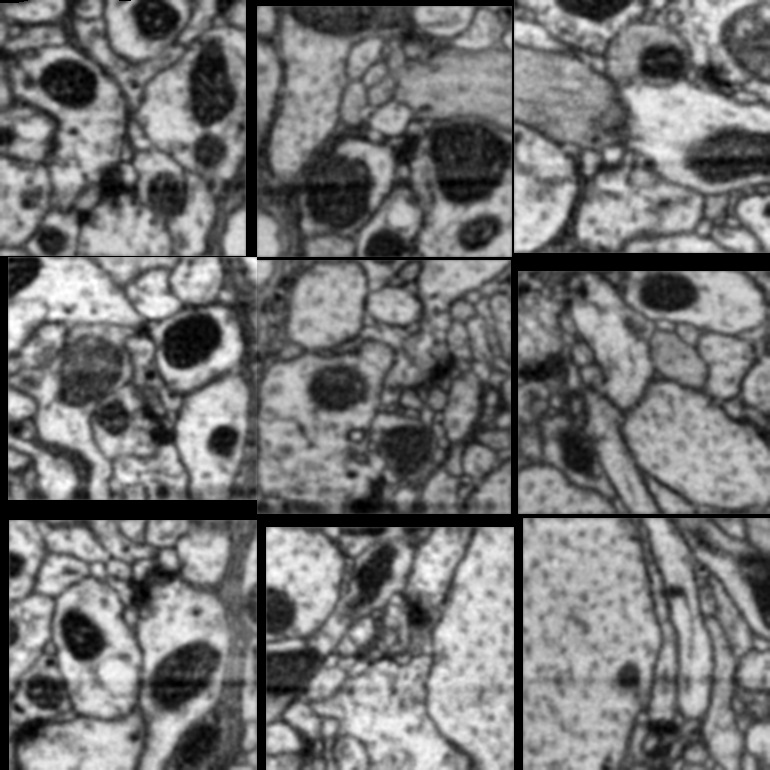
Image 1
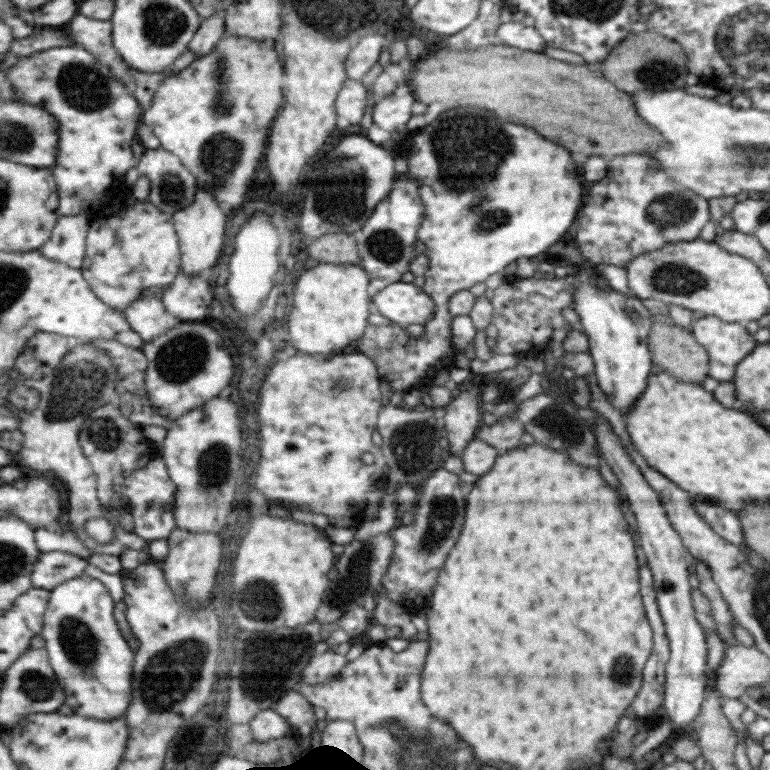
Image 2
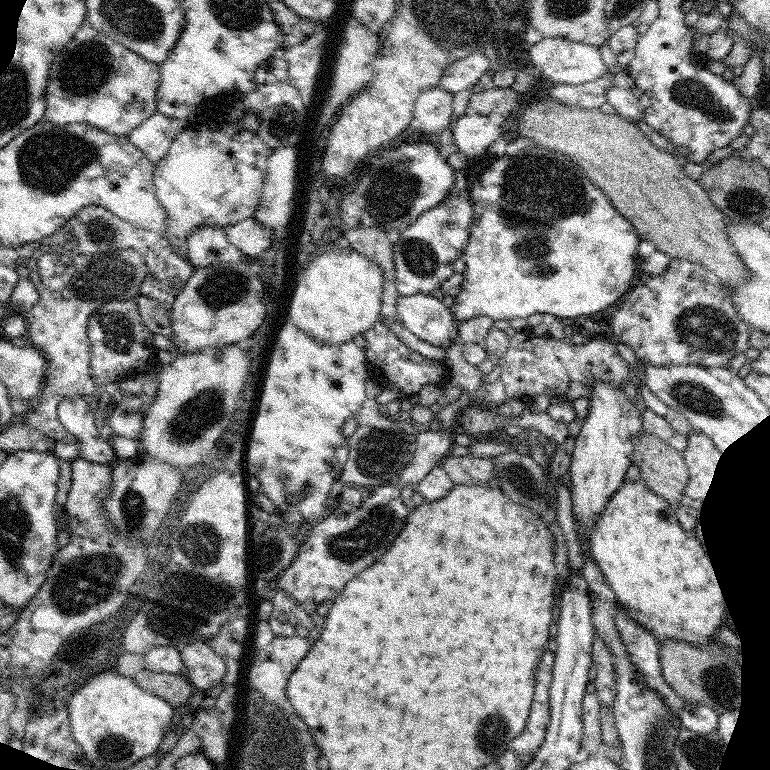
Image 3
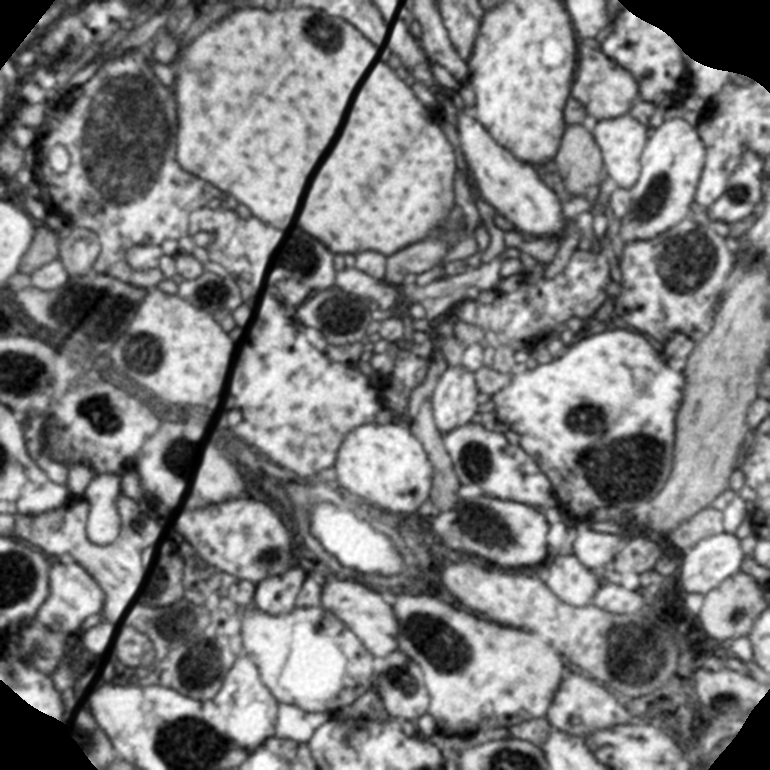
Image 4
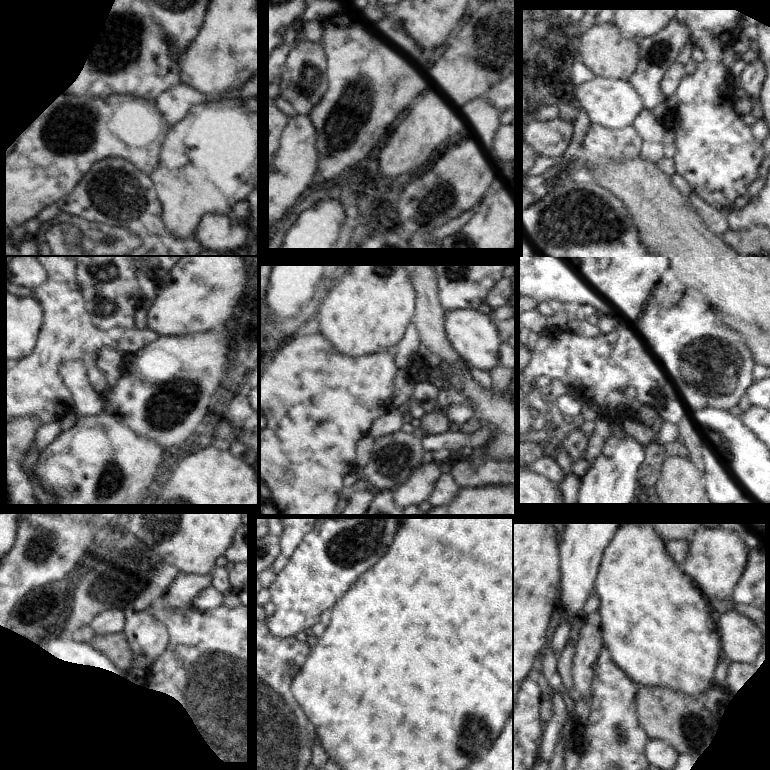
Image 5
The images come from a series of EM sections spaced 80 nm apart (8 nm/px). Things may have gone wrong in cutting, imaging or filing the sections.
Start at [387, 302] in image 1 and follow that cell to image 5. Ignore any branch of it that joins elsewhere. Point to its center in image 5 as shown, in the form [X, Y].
[474, 336]

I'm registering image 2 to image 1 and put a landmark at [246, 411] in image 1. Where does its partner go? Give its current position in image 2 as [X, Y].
[238, 425]

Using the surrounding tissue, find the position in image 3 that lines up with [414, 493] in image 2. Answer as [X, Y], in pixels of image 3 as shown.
[361, 495]

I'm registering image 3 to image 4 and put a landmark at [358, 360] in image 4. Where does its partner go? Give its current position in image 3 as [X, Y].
[373, 406]

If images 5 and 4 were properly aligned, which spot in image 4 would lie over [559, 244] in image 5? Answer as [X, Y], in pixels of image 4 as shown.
[606, 453]

